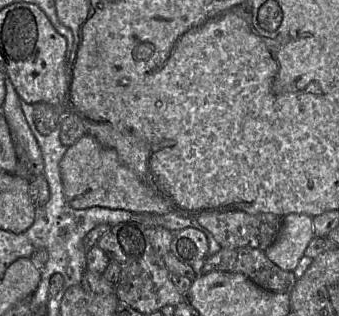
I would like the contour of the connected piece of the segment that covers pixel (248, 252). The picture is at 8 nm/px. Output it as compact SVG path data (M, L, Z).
M242 247L233 250L222 248L213 256L206 257L201 269L201 275L213 271L242 273L259 287L272 292L290 293L296 284L293 271L286 271L279 268L268 259L263 250L251 247Z

